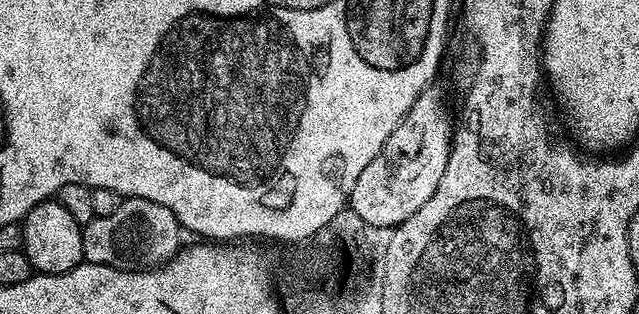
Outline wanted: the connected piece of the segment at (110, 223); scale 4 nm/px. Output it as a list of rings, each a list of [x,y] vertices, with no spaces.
[[[140,197],[120,200],[117,211],[94,217],[89,224],[82,226],[82,230],[83,261],[93,265],[111,265],[114,269],[130,270],[154,249],[160,253],[160,258],[170,258],[181,245],[181,226],[173,211],[169,211],[169,207],[161,207],[161,203]]]

